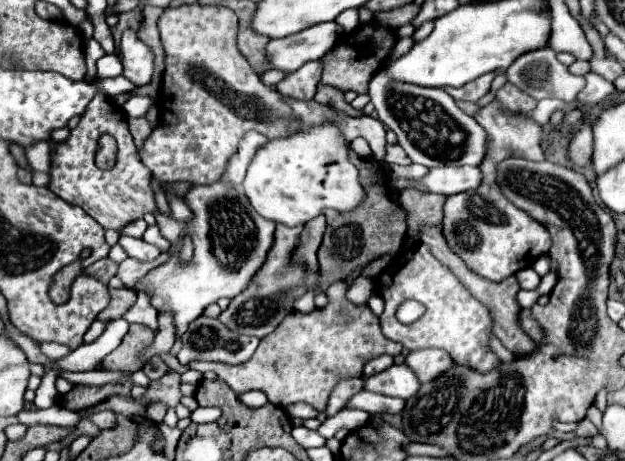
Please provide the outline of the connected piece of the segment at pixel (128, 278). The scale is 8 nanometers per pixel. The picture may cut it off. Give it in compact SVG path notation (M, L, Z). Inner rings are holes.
M162 254L162 256L158 256L154 262L146 262L146 264L144 264L144 262L138 262L138 260L134 260L134 258L126 258L124 262L118 264L116 276L124 282L126 288L132 288L138 278L146 276L148 270L156 268L158 264L164 264L166 260L168 260L168 254Z

